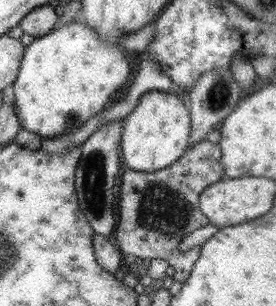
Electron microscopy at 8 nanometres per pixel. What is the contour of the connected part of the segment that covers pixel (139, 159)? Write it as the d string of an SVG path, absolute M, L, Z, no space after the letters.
M154 89L139 99L137 107L124 118L120 141L121 158L130 170L157 171L175 163L190 145L191 122L185 93L173 95Z

